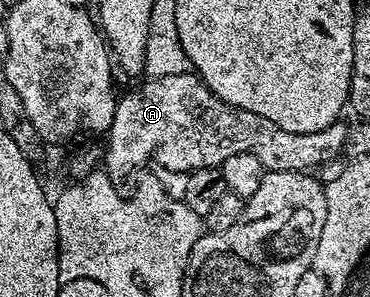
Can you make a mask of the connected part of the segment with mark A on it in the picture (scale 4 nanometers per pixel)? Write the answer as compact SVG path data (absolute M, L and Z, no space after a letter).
M194 71L152 76L144 81L140 88L135 88L124 96L122 93L118 97L113 122L105 136L105 171L116 182L122 182L134 168L139 168L150 160L159 168L186 174L196 168L219 168L225 158L233 158L233 154L253 154L253 158L260 160L261 166L269 172L311 172L322 164L329 163L347 145L349 128L343 122L325 126L325 130L313 130L313 134L293 134L293 130L281 130L281 126L269 122L269 118L261 118L261 114L253 114L249 110L241 110L221 102L221 98L217 98L217 94L213 94L213 90L209 90L209 86L205 86Z

